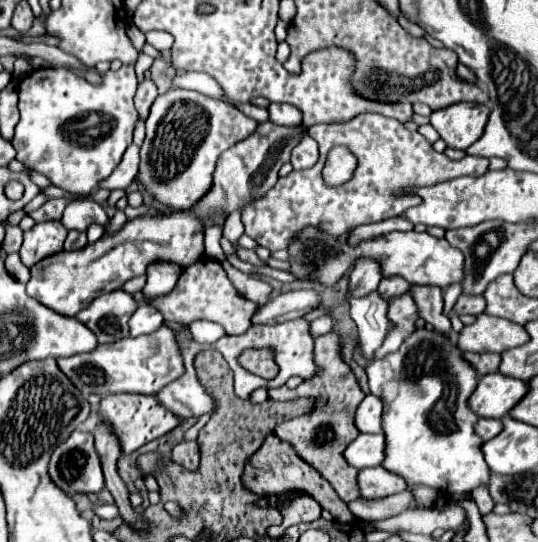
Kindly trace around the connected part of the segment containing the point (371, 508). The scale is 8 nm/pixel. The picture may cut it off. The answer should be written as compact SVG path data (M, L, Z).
M408 490L388 496L388 498L380 498L380 500L358 498L356 500L356 518L358 520L384 520L390 516L396 516L408 508L410 500L412 500L412 494Z

